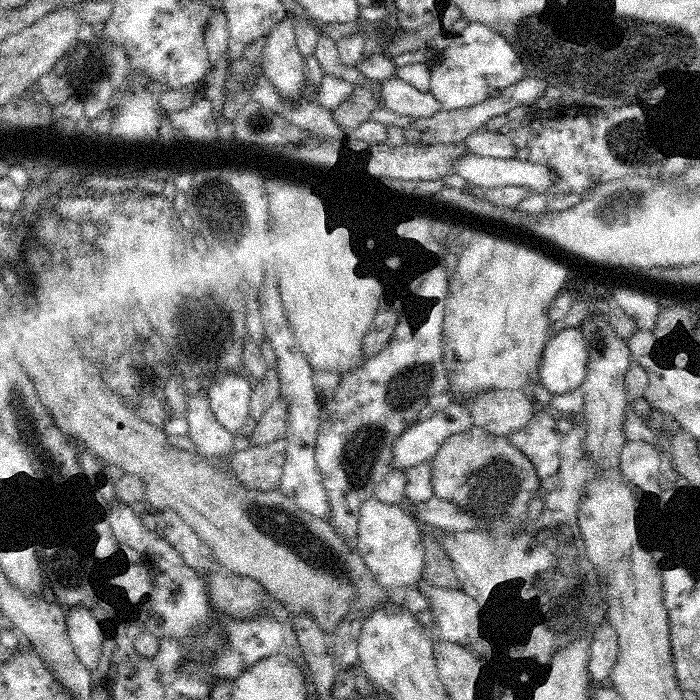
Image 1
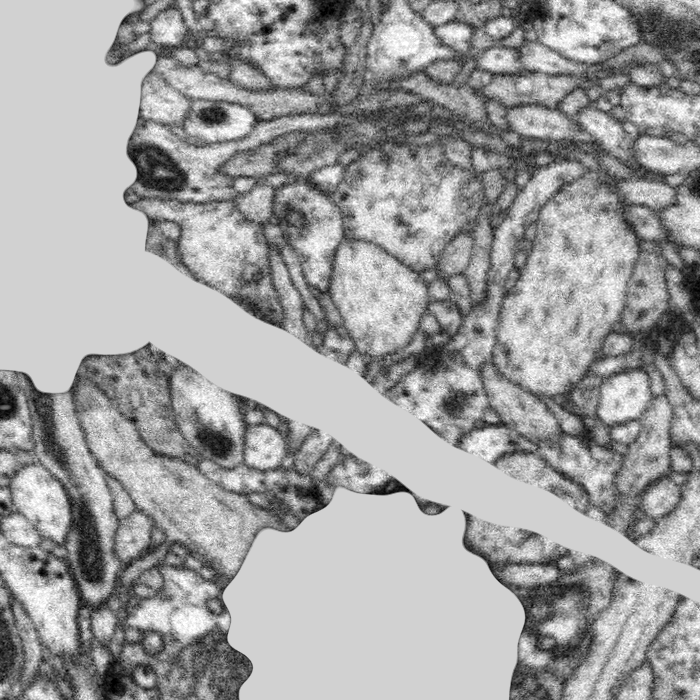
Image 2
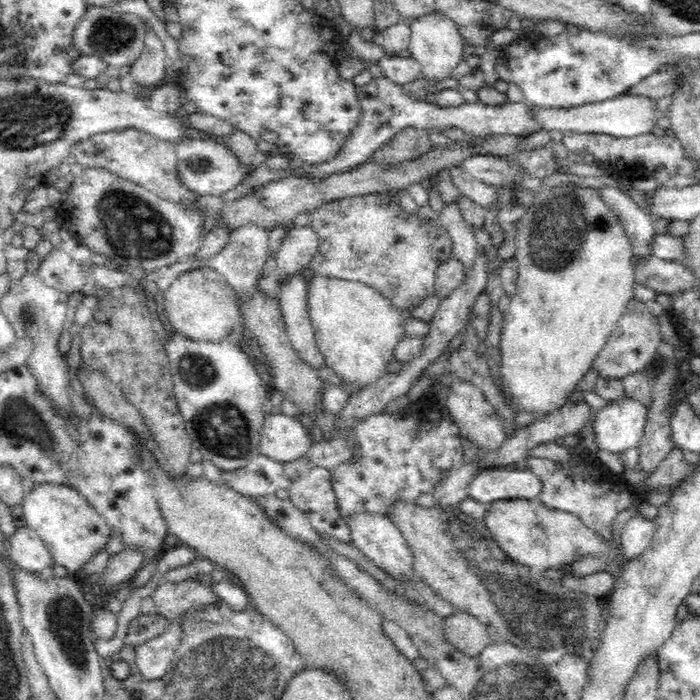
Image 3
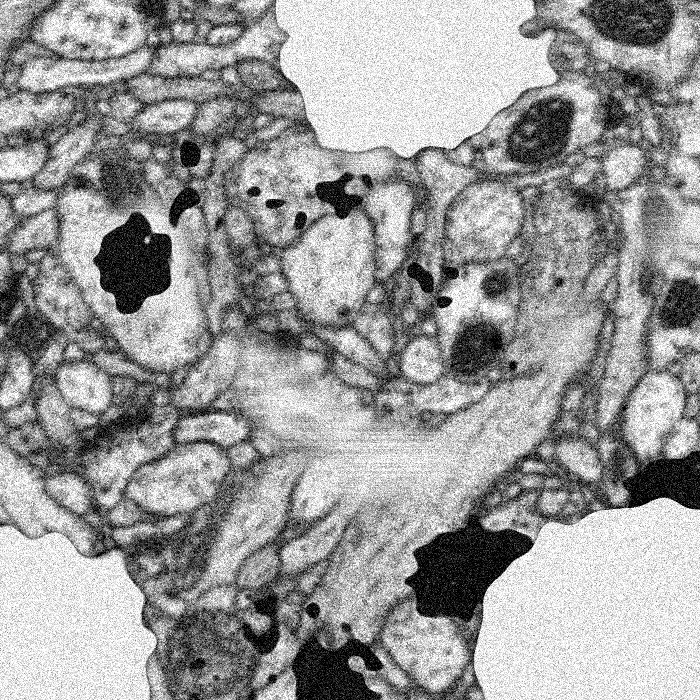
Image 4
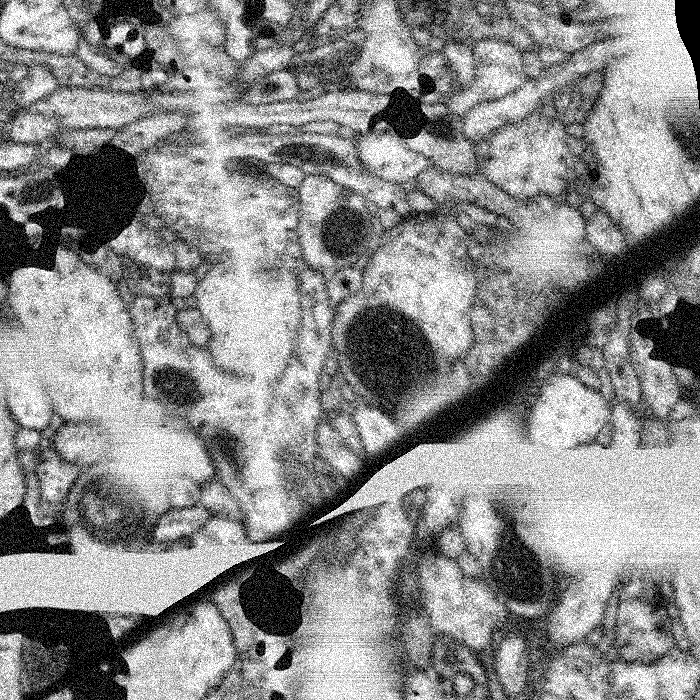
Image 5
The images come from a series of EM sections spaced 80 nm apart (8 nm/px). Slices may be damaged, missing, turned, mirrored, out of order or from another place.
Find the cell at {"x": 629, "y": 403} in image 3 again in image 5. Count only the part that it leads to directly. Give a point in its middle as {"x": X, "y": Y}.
{"x": 27, "y": 401}

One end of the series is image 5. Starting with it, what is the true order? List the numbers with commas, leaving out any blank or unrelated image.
5, 1, 2, 4, 3

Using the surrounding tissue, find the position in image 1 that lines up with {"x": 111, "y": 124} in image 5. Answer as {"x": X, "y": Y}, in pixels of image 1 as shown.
{"x": 416, "y": 178}

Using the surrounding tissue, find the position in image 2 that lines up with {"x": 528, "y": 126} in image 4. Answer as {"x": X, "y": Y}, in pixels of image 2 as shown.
{"x": 168, "y": 162}

